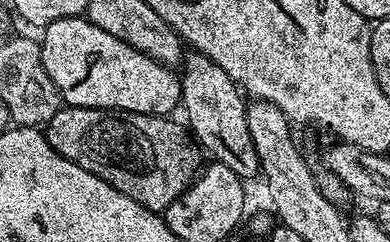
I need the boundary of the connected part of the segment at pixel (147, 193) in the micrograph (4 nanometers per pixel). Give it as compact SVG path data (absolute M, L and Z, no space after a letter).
M65 105L50 117L43 130L55 153L87 169L87 173L95 173L95 177L119 189L129 202L143 205L148 211L164 213L171 201L178 199L197 178L202 166L202 152L190 132L180 122L171 120L104 107Z

